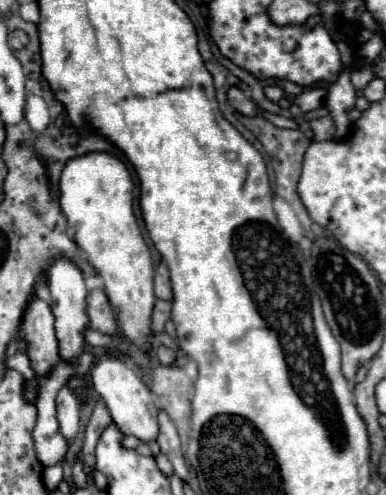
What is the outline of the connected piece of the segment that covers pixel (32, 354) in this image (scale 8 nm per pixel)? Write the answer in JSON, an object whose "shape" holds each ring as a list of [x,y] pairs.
{"shape":[[[35,297],[23,317],[23,339],[27,343],[25,353],[37,377],[47,377],[59,363],[53,323],[55,319],[51,307]]]}

